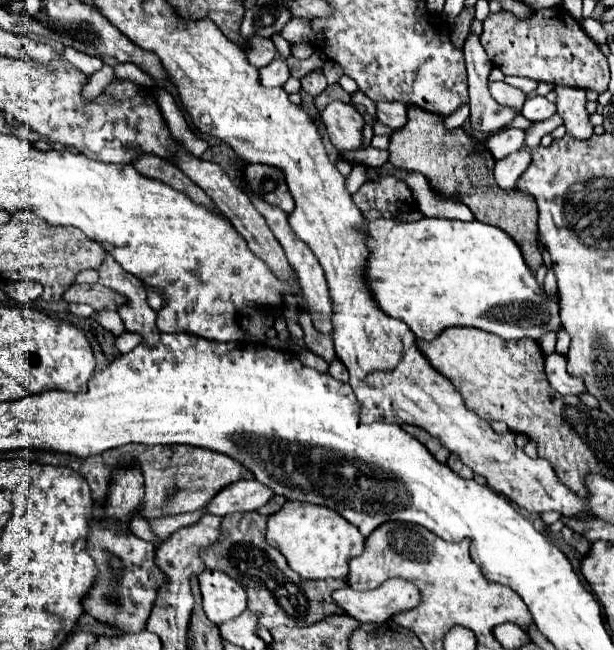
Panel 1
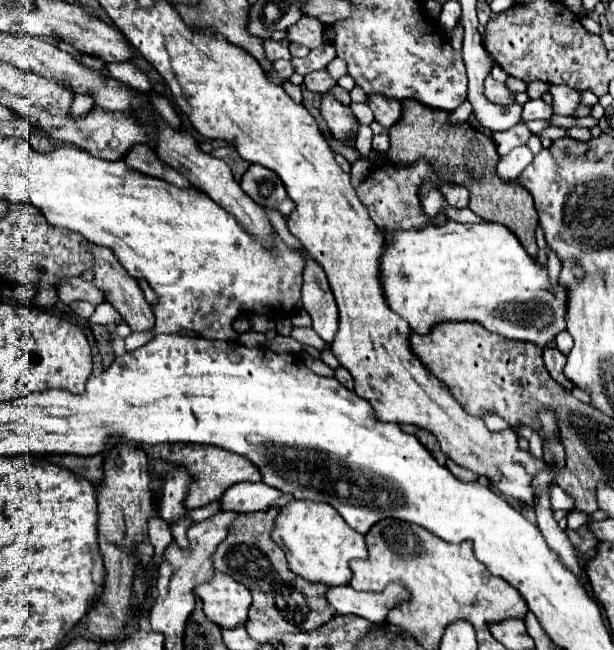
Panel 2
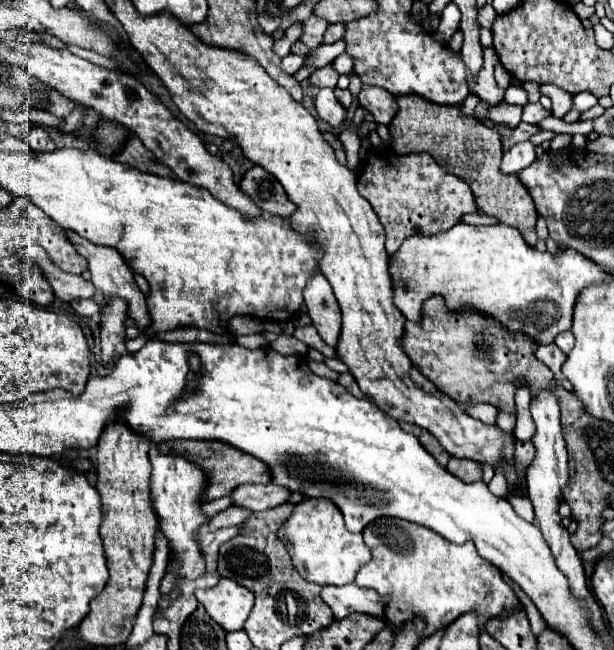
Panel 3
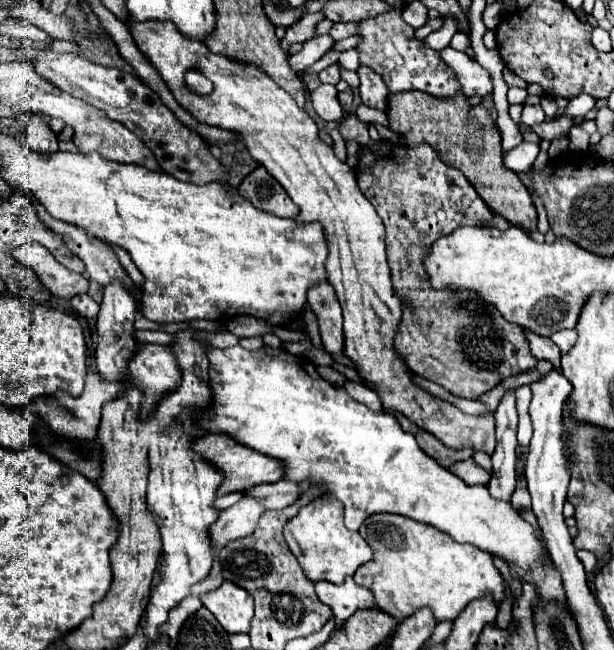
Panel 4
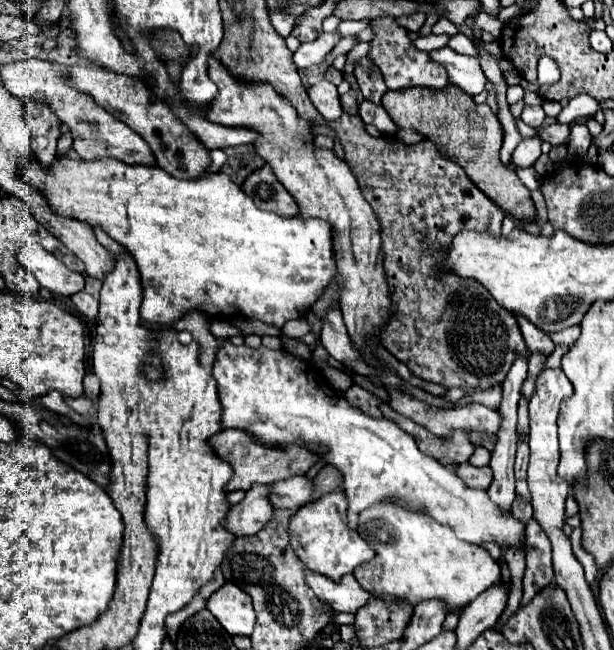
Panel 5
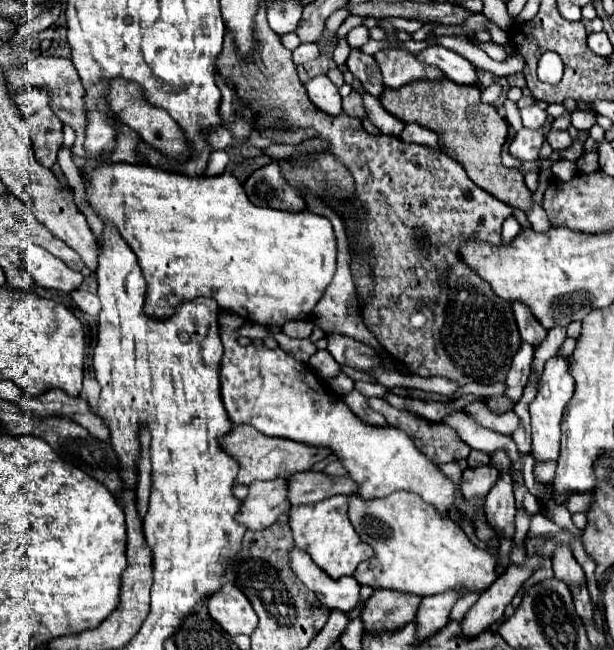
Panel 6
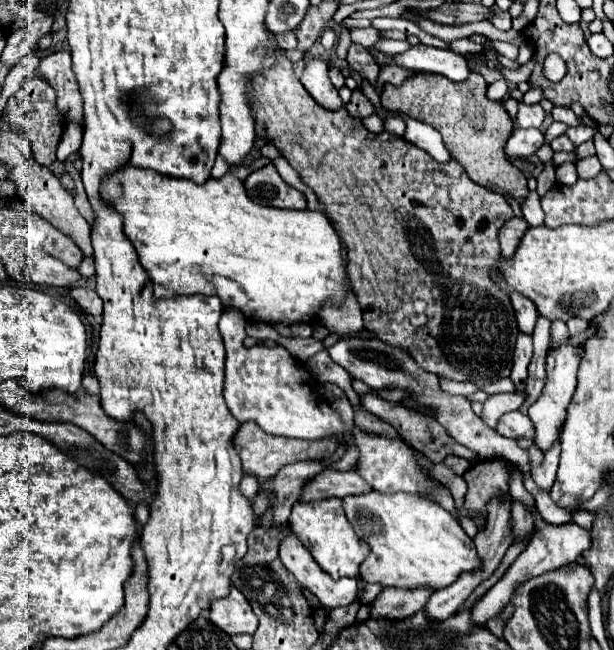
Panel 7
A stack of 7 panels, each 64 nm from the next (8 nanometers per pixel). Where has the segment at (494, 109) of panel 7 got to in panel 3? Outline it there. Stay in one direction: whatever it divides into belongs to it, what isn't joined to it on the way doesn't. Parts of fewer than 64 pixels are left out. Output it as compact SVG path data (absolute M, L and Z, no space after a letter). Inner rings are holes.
M418 94L398 96L396 98L398 112L390 122L390 134L394 136L392 148L396 154L410 152L428 152L432 154L440 166L452 174L464 178L478 202L482 214L498 218L502 224L514 226L522 232L528 244L536 244L536 218L538 212L534 202L526 190L526 186L518 180L516 174L504 174L500 170L502 160L502 144L496 128L486 126L474 114L464 116L460 106L442 106L436 102L428 102Z

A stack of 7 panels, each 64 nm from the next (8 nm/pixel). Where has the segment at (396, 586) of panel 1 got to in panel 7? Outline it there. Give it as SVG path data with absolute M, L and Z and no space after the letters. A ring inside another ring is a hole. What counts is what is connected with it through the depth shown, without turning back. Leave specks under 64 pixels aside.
M284 530L280 540L280 560L296 576L296 580L308 588L326 608L346 606L356 598L358 580L342 578L332 580L312 558L312 554L302 546L292 530Z

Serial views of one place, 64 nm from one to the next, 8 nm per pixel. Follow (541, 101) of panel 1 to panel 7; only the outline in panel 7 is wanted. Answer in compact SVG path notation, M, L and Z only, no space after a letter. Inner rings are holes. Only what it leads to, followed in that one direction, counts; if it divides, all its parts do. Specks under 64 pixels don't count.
M518 104L518 116L516 116L516 126L520 128L540 128L546 112L542 110L540 104Z

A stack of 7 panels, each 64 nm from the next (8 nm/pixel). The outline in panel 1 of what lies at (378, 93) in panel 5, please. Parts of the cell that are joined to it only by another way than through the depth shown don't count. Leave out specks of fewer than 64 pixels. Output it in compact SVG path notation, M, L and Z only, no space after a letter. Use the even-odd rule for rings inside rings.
M376 102L378 122L386 124L392 130L398 130L406 124L406 104L402 102Z

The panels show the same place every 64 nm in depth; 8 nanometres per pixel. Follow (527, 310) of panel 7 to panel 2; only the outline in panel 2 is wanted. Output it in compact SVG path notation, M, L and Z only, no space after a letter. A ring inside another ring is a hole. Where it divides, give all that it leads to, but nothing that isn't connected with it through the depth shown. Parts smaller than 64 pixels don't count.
M546 348L542 356L544 356L544 366L548 368L550 376L552 376L558 384L566 386L566 390L570 390L574 384L562 374L562 368L564 368L564 364L566 364L566 356L564 356L558 348Z

